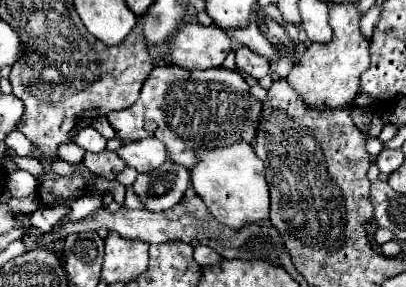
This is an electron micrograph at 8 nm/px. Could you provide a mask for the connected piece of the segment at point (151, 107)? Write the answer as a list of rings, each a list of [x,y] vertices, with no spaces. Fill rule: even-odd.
[[[166,65],[152,69],[138,101],[124,111],[108,113],[108,121],[122,141],[140,141],[146,137],[160,139],[166,145],[168,157],[190,171],[196,165],[196,151],[200,149],[220,149],[236,141],[252,143],[260,113],[262,101],[250,93],[250,85],[238,71],[224,67],[188,71]],[[146,121],[152,121],[154,127],[148,129]]]

